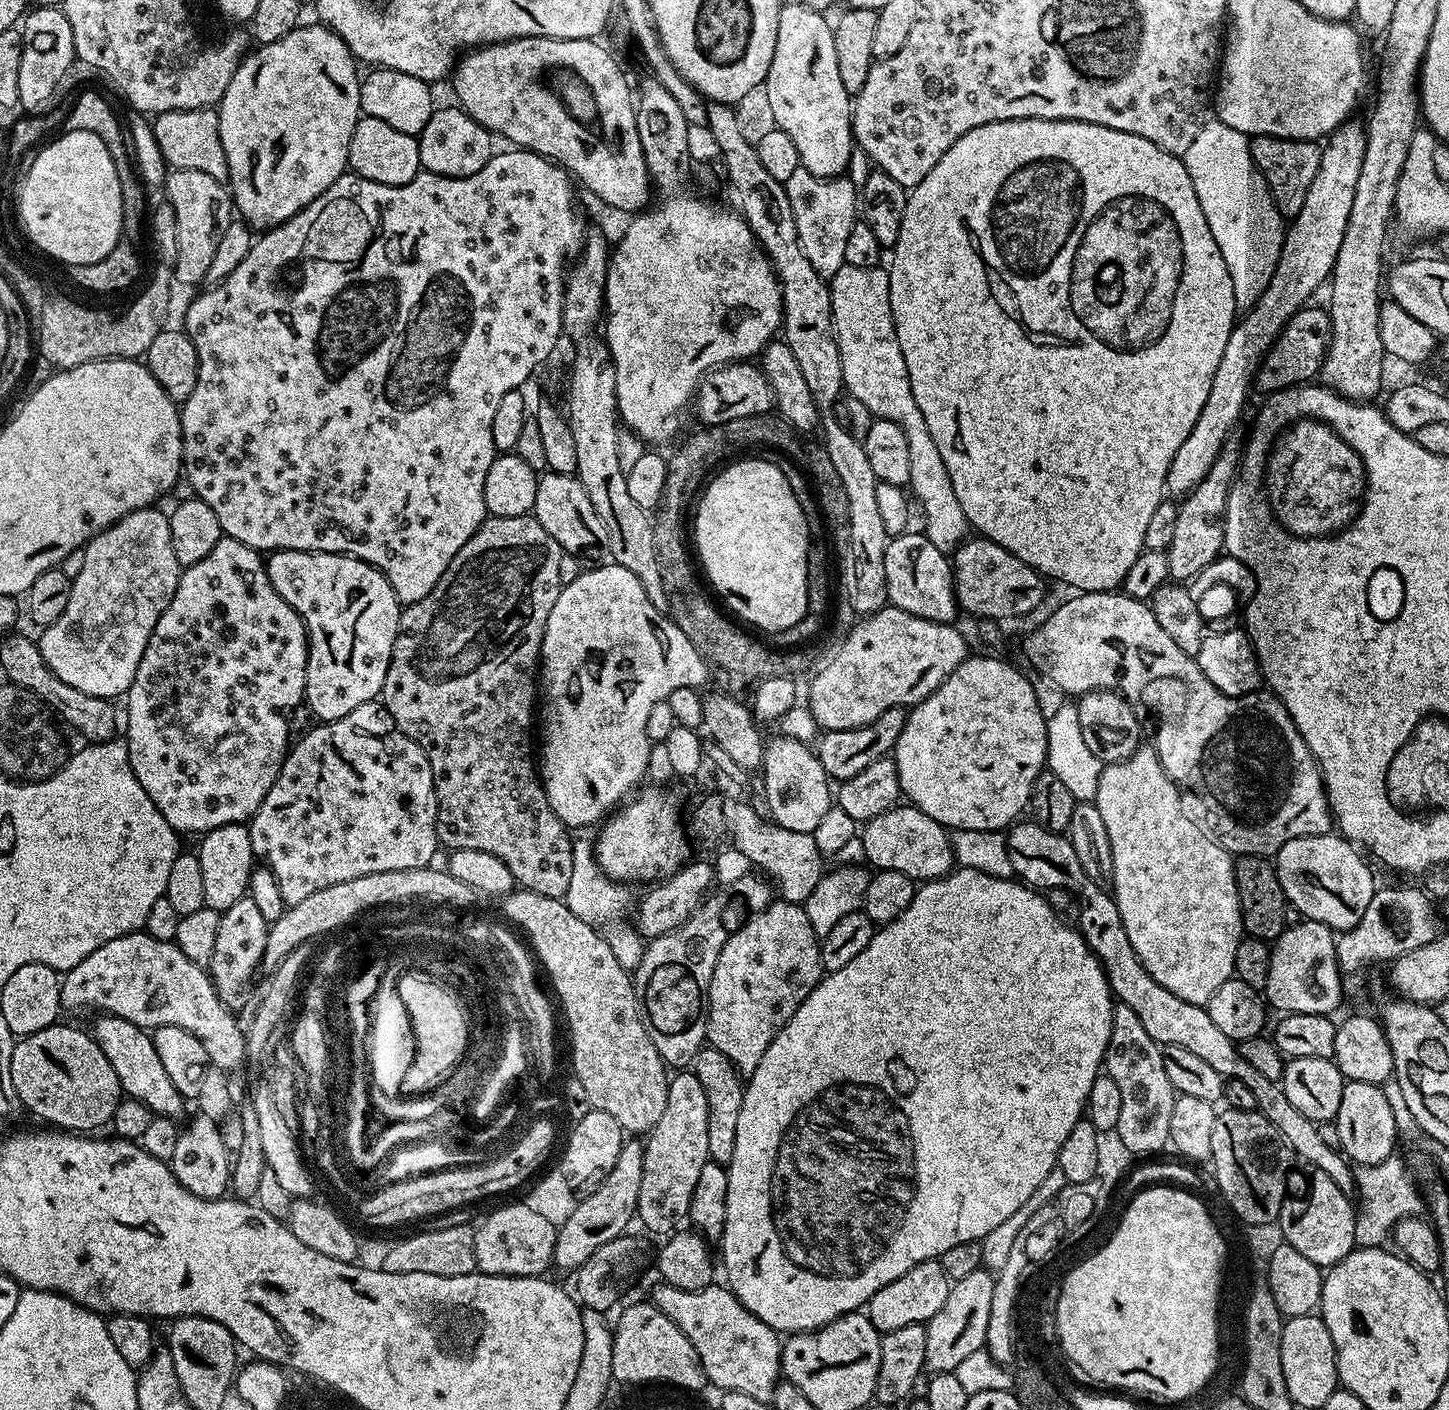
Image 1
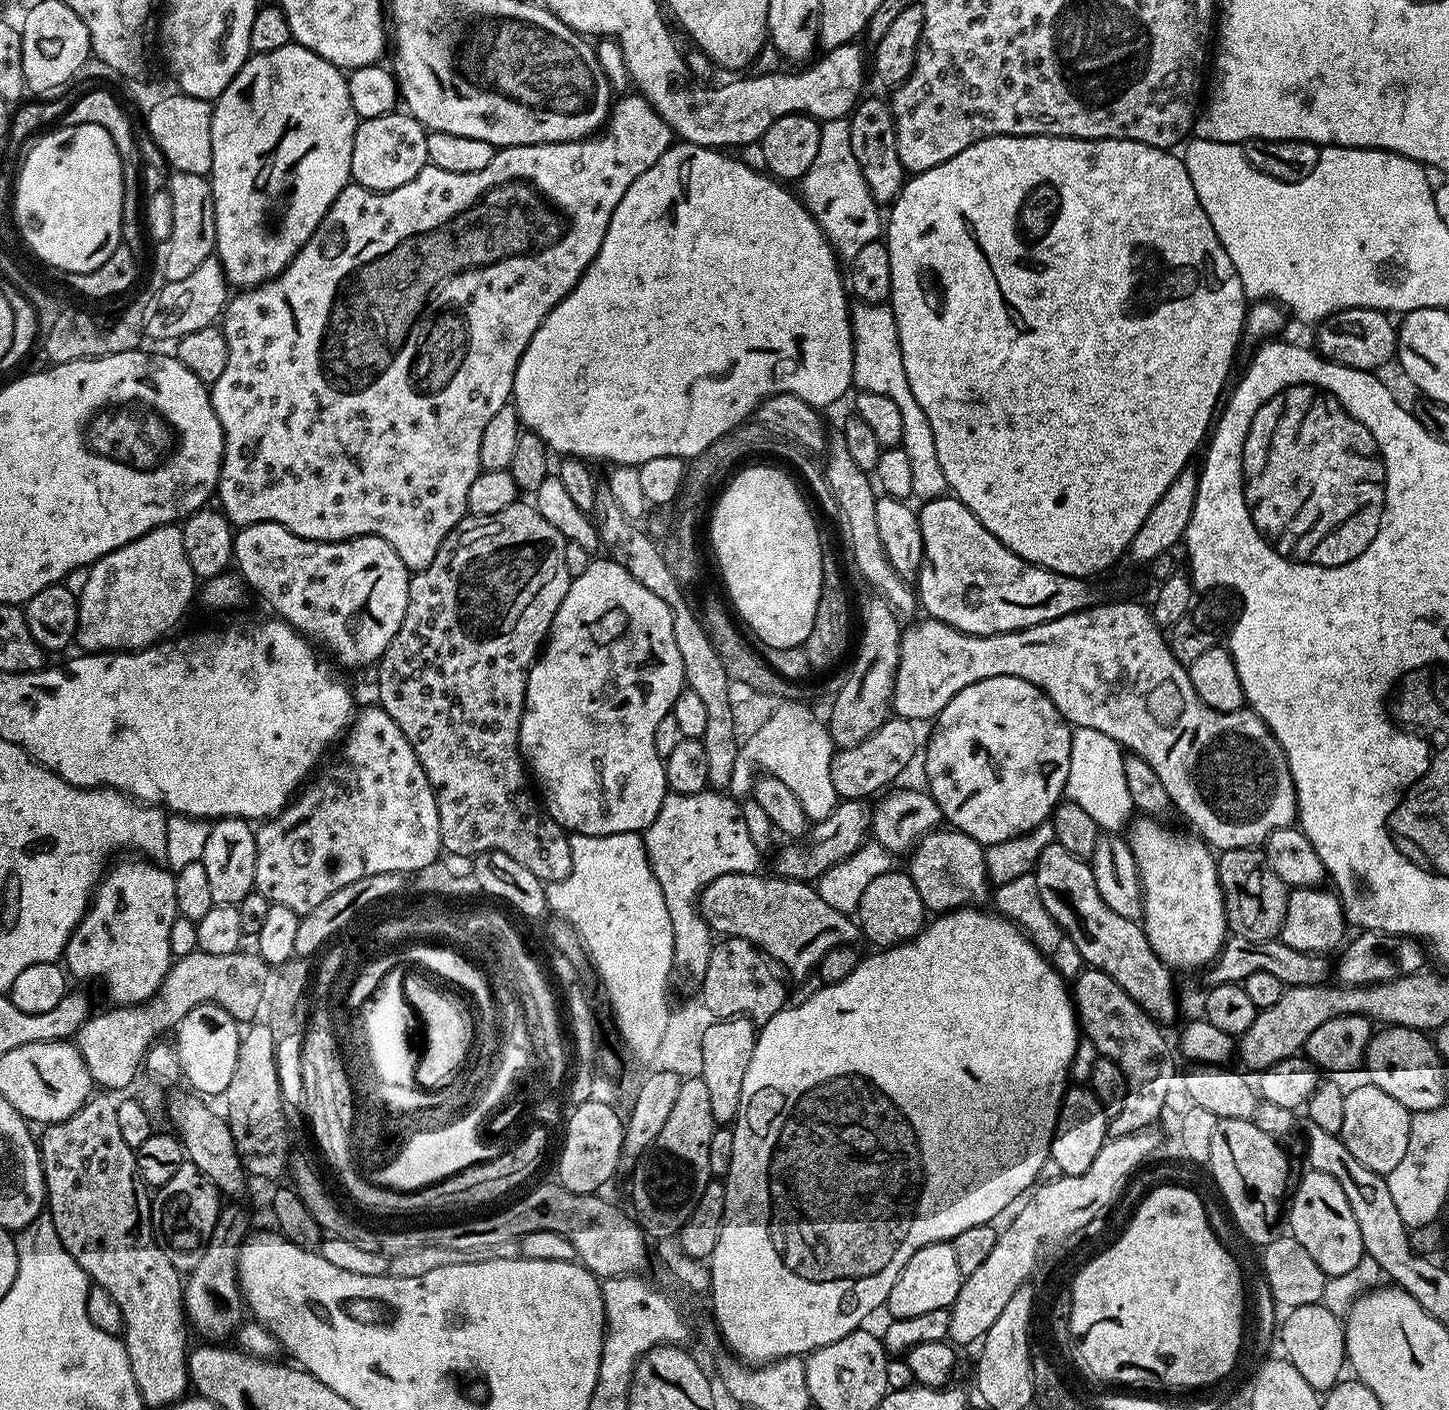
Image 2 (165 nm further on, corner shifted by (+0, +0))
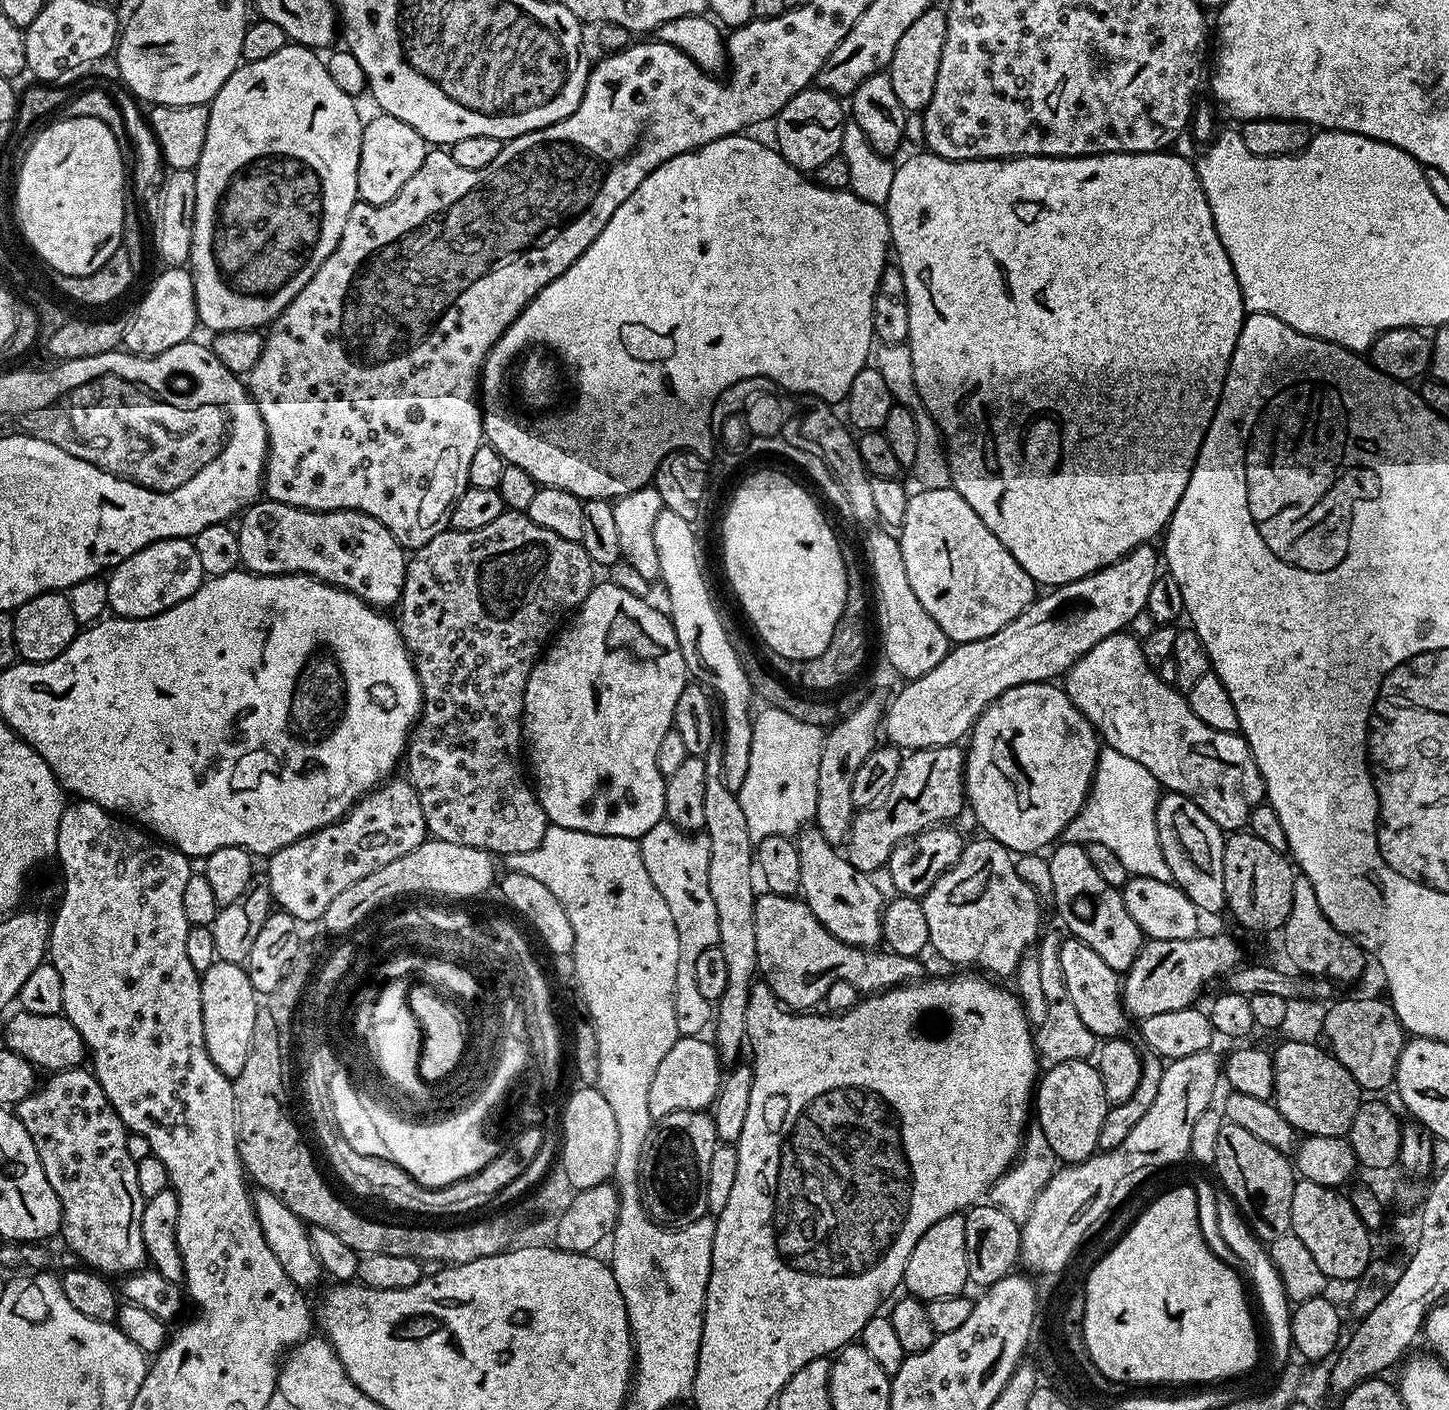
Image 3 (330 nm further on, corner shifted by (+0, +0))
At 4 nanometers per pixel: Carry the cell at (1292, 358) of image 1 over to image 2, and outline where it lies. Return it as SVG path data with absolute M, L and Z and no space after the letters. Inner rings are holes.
M1351 308L1335 312L1315 329L1315 351L1336 364L1363 372L1376 372L1383 364L1393 363L1396 354L1397 325L1388 320L1391 319L1377 308Z

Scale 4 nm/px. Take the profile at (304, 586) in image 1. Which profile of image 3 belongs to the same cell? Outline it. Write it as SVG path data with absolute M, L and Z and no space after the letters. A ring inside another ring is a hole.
M260 498L244 509L239 520L240 562L257 576L312 576L323 584L353 592L377 610L388 610L400 599L404 589L405 549L370 514L354 510L311 512Z

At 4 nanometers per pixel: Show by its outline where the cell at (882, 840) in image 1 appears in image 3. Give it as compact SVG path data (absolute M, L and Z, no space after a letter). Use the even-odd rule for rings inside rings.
M991 838L979 839L969 839L965 843L958 862L954 862L952 868L944 871L934 882L934 886L930 886L930 890L922 897L929 926L929 945L931 951L936 951L948 964L967 966L992 978L1011 977L1041 935L1042 898L1029 884L1022 882L1022 878L1018 878L1013 853L1009 852L1006 846Z

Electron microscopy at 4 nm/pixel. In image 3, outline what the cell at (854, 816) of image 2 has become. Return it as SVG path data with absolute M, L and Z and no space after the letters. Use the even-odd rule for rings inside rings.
M943 744L937 748L918 748L909 751L907 755L901 759L900 769L898 770L898 778L894 778L894 782L888 787L888 793L884 795L880 801L870 808L861 808L859 811L853 815L852 825L848 831L848 839L846 841L846 855L851 864L858 869L860 872L870 873L879 868L885 867L887 865L890 854L894 850L894 846L898 846L898 842L902 842L908 836L917 836L922 830L927 828L935 828L937 826L947 825L952 822L952 819L959 814L960 811L965 811L966 808L966 797L964 794L964 757L966 755L965 749L963 747L957 746L956 744Z

